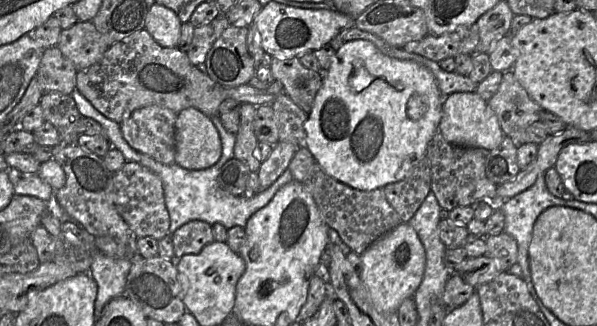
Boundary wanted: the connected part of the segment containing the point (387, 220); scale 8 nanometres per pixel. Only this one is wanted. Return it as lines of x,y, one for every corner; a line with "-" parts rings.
317,162
311,166
301,183
312,195
320,216
327,226
334,229
343,243
359,255
402,223
382,189
365,191
352,188
326,174

